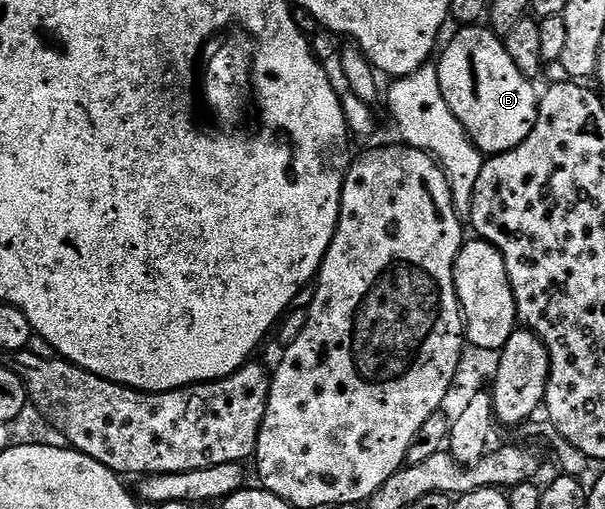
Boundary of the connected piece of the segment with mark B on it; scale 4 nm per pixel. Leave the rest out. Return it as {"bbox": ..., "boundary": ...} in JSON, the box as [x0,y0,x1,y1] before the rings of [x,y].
{"bbox":[436,24,539,155],"boundary":[[[479,24],[461,27],[457,32],[459,34],[447,44],[442,59],[436,62],[444,100],[448,100],[448,108],[452,108],[456,120],[464,124],[468,136],[483,155],[507,154],[532,132],[538,119],[539,91],[534,91],[535,83],[524,77],[516,64],[512,64],[512,56],[508,56],[505,41],[493,30]]]}

